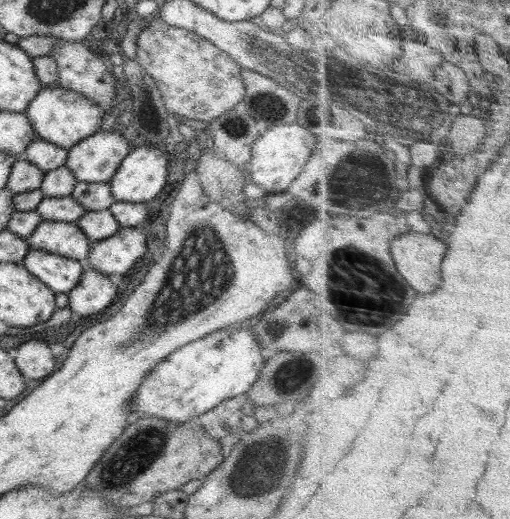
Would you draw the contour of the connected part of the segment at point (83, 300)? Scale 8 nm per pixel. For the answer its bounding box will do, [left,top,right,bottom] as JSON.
[67,265,116,316]

